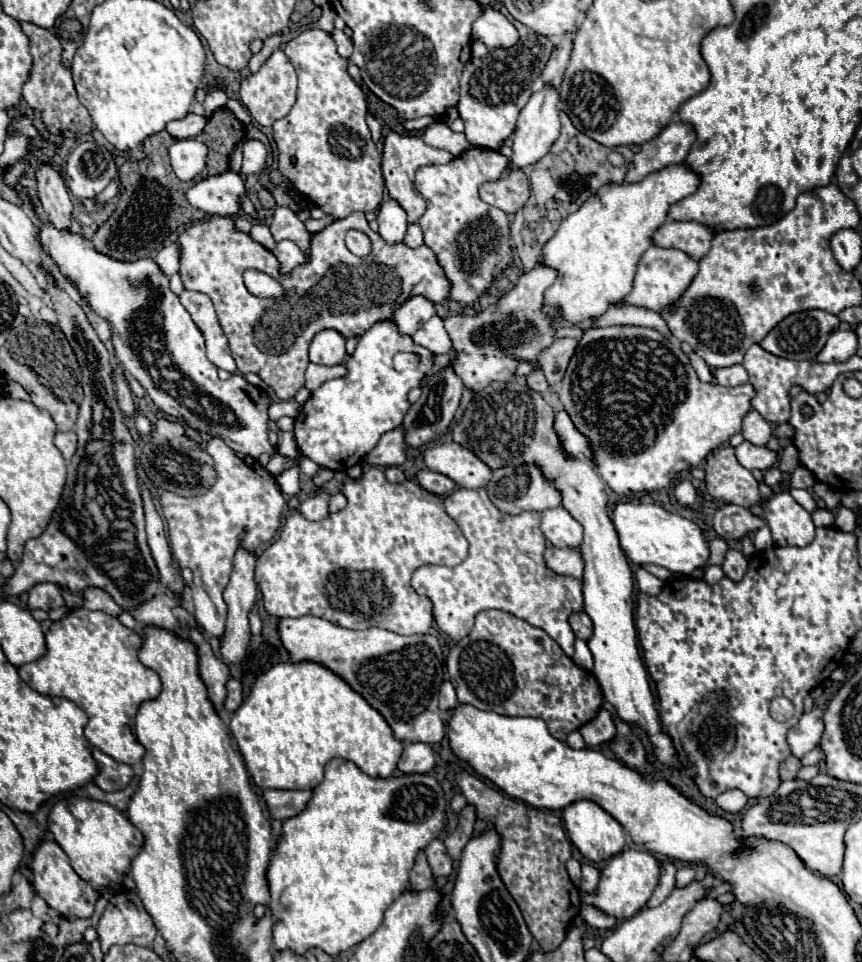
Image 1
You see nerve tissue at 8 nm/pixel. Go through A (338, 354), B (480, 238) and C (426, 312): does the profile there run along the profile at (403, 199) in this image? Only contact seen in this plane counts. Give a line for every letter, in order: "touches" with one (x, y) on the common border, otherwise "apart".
A: apart
B: touches (418, 190)
C: apart

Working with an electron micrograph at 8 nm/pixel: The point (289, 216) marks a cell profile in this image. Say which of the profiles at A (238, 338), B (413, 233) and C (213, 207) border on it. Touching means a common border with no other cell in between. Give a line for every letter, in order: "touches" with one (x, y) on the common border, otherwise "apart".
A: touches (309, 250)
B: apart
C: apart

